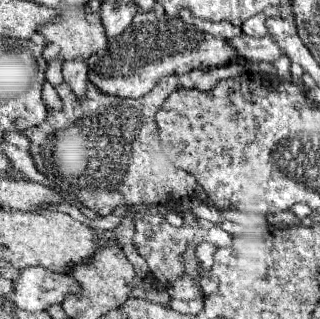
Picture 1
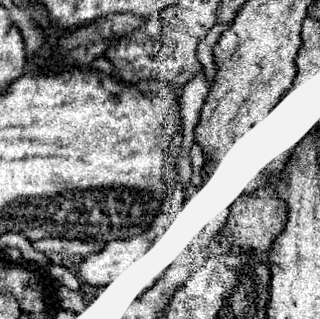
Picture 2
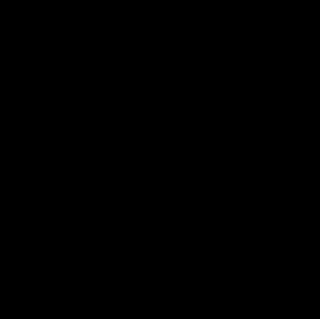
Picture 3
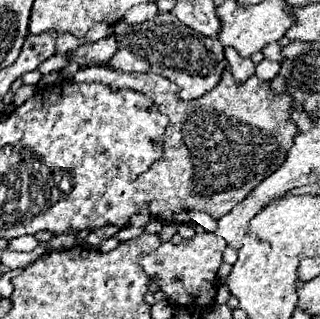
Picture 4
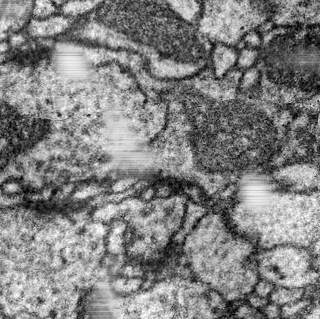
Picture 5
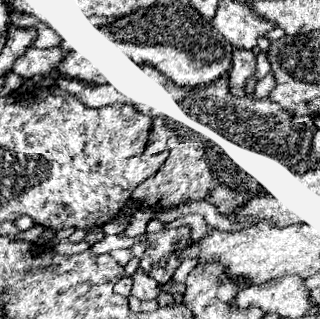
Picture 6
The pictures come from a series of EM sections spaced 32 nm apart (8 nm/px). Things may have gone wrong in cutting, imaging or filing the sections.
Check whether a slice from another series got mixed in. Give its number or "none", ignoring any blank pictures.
2

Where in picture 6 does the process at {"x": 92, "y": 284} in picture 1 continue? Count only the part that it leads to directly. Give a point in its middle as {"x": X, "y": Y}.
{"x": 209, "y": 303}

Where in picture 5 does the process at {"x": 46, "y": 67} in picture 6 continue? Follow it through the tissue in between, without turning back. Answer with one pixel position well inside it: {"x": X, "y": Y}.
{"x": 56, "y": 25}

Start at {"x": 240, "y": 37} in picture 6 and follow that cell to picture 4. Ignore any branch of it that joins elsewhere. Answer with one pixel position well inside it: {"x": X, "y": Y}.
{"x": 246, "y": 30}

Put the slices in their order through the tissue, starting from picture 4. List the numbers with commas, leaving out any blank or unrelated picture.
4, 5, 1, 6

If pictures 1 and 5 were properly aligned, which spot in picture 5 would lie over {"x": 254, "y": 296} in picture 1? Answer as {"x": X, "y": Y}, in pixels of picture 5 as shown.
{"x": 61, "y": 273}

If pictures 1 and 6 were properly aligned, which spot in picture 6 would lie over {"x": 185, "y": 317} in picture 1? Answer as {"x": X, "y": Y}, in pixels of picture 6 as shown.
{"x": 143, "y": 318}

